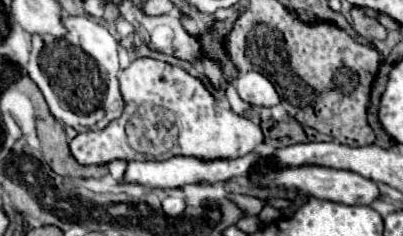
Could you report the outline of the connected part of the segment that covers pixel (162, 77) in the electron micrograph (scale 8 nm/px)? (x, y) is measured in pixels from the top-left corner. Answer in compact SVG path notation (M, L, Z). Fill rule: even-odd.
M137 57L127 69L119 71L119 87L125 101L123 115L111 121L105 129L85 131L69 141L71 155L77 163L103 165L115 159L163 161L175 155L235 159L251 153L263 141L259 125L231 109L219 107L215 95L205 87L205 83L177 65L151 57Z

